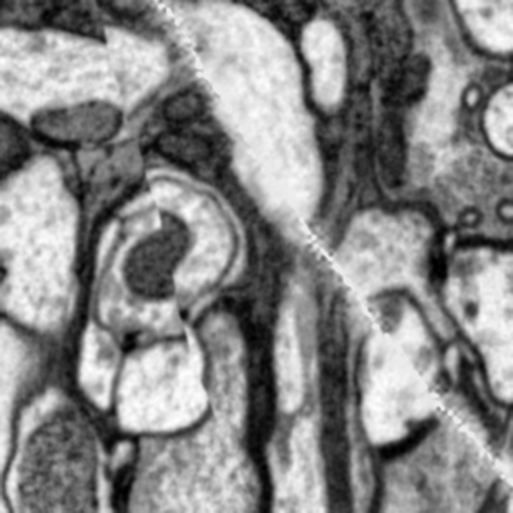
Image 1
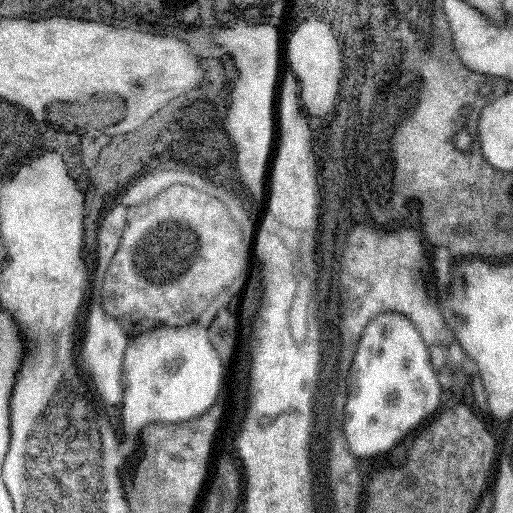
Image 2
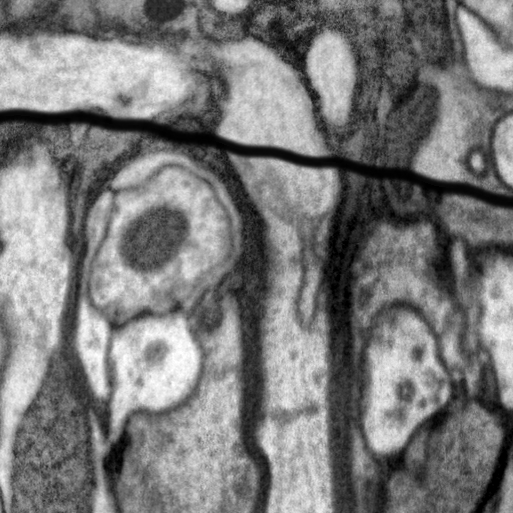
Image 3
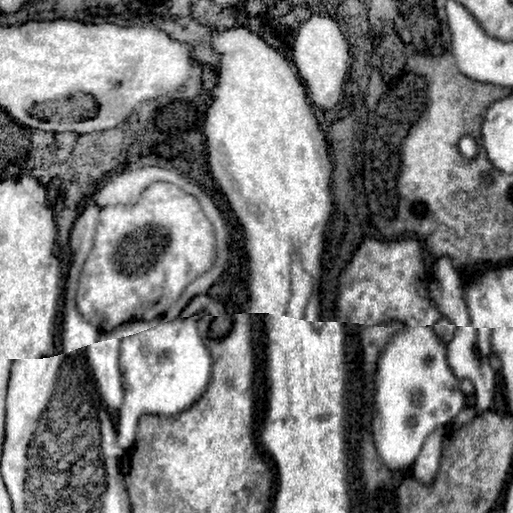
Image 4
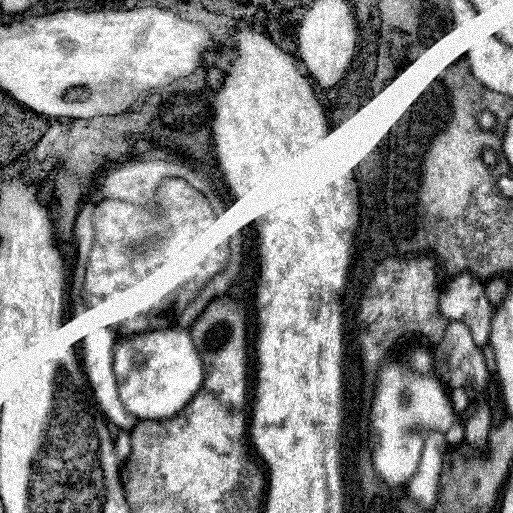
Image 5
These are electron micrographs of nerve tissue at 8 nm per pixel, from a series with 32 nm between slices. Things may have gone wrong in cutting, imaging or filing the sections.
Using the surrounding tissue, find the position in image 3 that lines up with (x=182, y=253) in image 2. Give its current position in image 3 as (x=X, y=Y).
(x=169, y=239)

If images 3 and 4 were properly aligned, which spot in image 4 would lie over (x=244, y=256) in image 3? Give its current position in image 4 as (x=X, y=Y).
(x=231, y=268)

